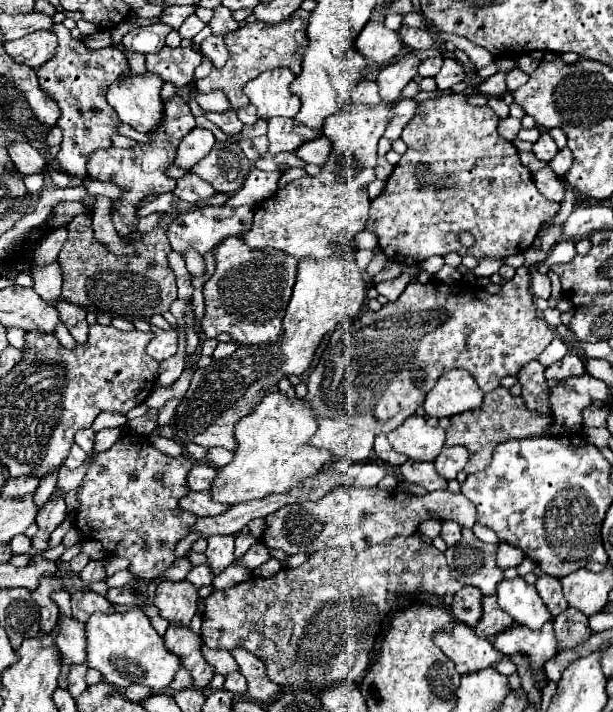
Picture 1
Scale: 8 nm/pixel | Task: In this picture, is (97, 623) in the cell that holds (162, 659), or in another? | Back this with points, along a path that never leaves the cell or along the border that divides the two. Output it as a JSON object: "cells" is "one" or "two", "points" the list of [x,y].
{"cells":"one","points":[[110,646]]}

